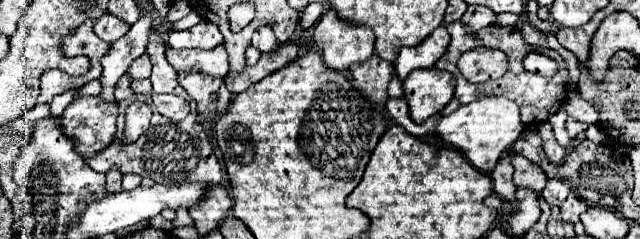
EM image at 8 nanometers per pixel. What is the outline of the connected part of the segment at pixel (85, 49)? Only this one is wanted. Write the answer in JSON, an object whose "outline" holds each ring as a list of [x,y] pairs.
{"outline":[[[87,19],[85,23],[81,23],[77,27],[77,31],[73,31],[67,39],[61,41],[61,53],[65,57],[77,57],[77,55],[85,55],[89,57],[89,71],[85,73],[85,79],[65,79],[65,75],[57,75],[57,69],[53,69],[53,75],[45,75],[45,95],[39,95],[39,99],[45,99],[45,103],[49,103],[49,99],[53,99],[53,95],[49,95],[49,91],[53,91],[53,83],[65,83],[65,87],[81,87],[81,83],[89,83],[93,79],[99,79],[101,75],[101,57],[107,55],[109,51],[109,43],[105,43],[103,39],[99,39],[93,31],[93,19]]]}

